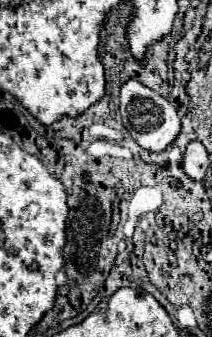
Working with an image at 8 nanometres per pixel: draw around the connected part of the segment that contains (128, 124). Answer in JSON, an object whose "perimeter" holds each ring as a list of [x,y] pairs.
{"perimeter":[[[135,77],[127,79],[121,85],[121,97],[119,97],[121,105],[121,117],[123,117],[123,125],[129,131],[129,135],[147,151],[163,151],[167,145],[171,145],[175,141],[175,137],[181,131],[181,121],[177,115],[177,109],[159,93],[155,93],[153,89],[145,87],[143,83],[139,83]]]}

